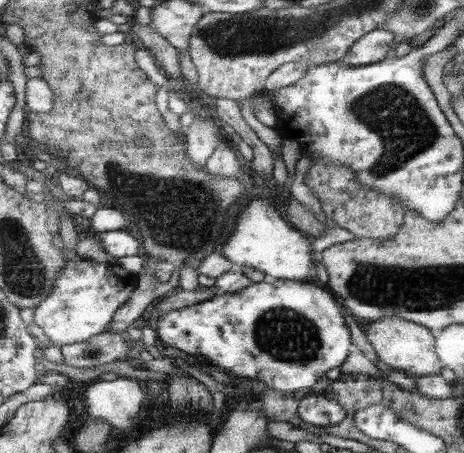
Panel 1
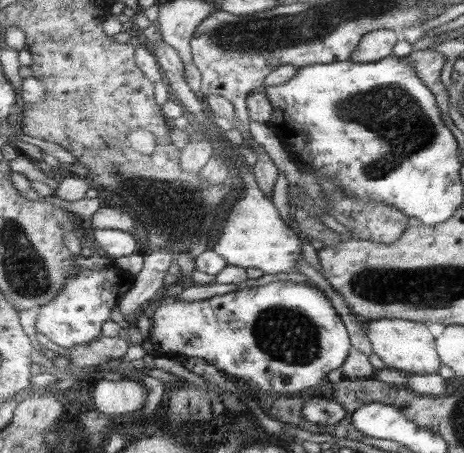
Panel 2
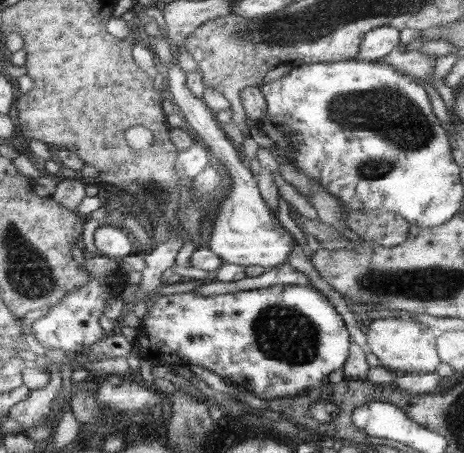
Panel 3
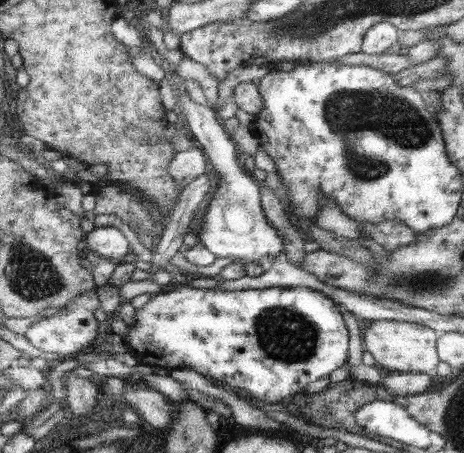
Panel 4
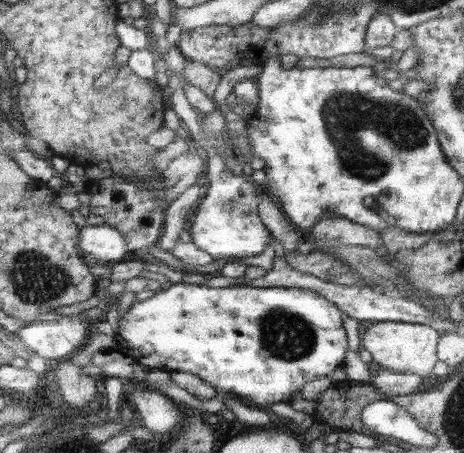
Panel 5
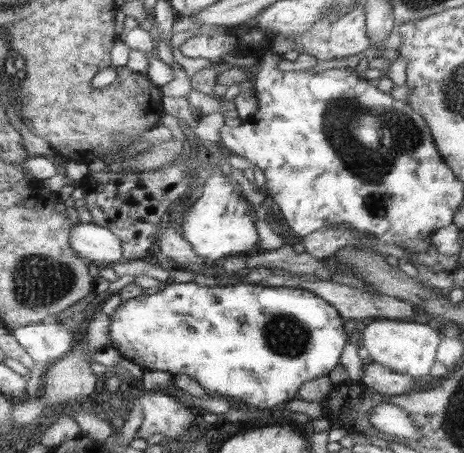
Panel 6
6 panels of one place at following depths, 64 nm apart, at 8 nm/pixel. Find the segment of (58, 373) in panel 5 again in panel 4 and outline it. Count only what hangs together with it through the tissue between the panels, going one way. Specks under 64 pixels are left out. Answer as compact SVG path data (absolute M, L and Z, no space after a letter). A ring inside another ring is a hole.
M75 370L65 374L67 374L67 402L71 406L71 412L75 412L77 418L89 414L97 404L101 386L97 386L93 378L79 378Z

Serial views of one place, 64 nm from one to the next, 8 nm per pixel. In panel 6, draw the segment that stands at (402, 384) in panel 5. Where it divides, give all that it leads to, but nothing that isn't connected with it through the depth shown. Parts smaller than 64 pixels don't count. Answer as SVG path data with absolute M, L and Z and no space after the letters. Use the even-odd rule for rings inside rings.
M369 362L361 378L361 384L373 388L381 396L399 396L399 394L411 394L415 378L393 372L379 362Z

